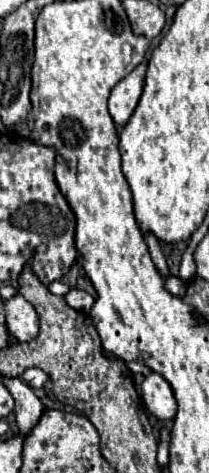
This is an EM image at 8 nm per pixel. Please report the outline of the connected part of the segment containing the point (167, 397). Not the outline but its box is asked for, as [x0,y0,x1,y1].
[141,374,177,420]

